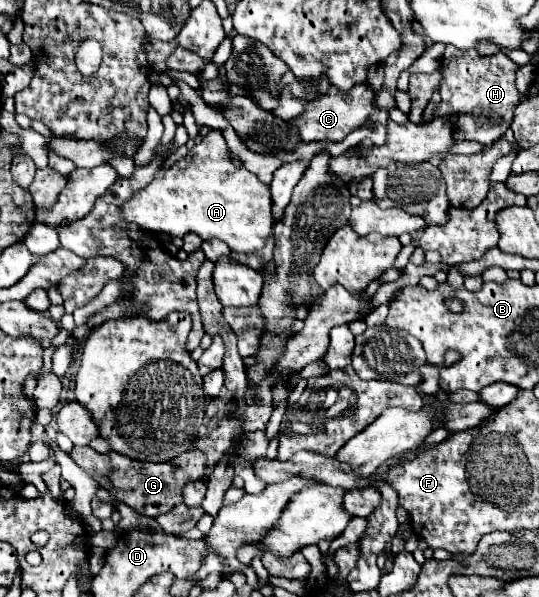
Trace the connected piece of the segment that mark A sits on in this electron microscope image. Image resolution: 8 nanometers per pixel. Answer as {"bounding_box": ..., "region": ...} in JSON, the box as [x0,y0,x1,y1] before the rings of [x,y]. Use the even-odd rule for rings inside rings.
{"bounding_box":[122,130,272,254],"region":[[[210,130],[194,148],[188,152],[186,158],[176,162],[168,172],[156,172],[154,180],[148,184],[148,188],[136,192],[130,202],[124,204],[122,210],[124,220],[140,224],[140,228],[152,230],[152,232],[166,232],[172,238],[182,238],[188,232],[200,234],[202,240],[218,238],[230,246],[234,252],[254,254],[260,248],[264,248],[268,236],[272,236],[272,194],[270,186],[260,182],[256,174],[248,172],[246,168],[236,166],[228,156],[228,146],[220,130]]]}

